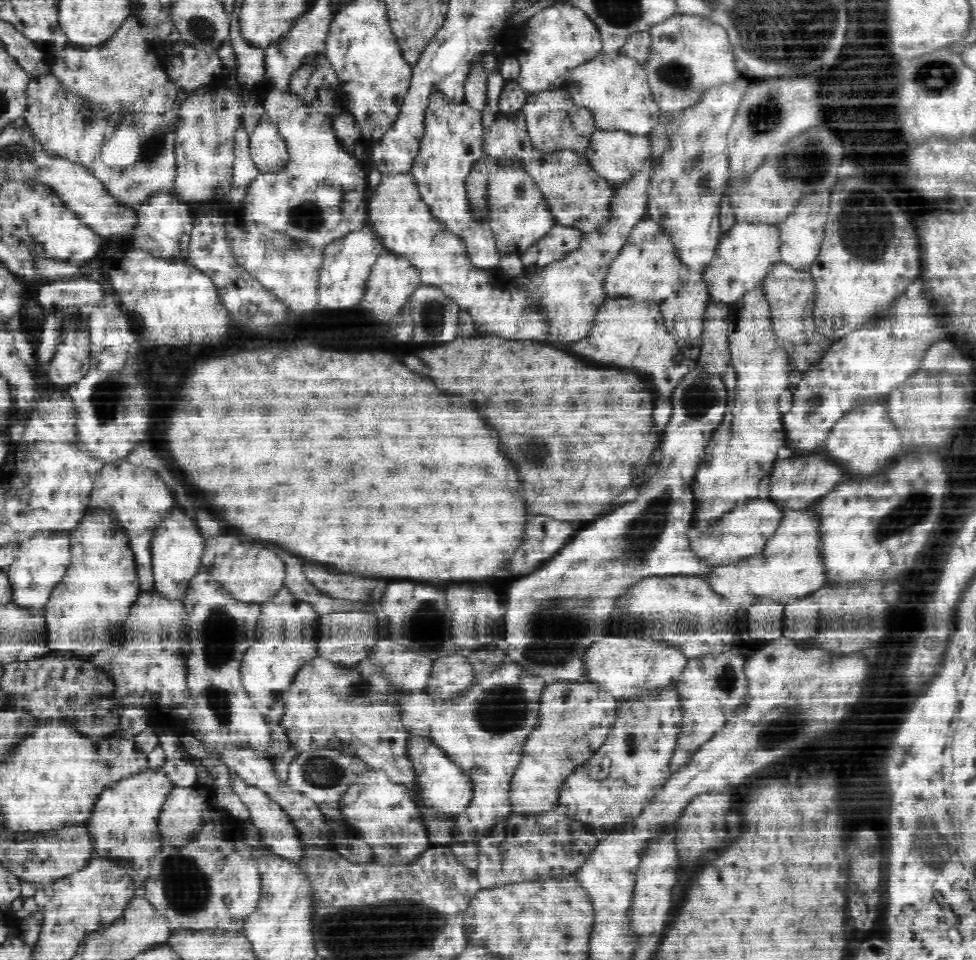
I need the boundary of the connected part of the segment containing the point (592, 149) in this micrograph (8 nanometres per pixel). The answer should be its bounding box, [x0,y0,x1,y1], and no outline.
[584,128,650,185]

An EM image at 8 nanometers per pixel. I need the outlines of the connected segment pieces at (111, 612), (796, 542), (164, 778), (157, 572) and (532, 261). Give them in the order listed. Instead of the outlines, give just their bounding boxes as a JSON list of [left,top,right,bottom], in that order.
[[45,512,140,656],[706,510,825,608],[85,768,173,887],[150,509,204,599],[521,223,583,267]]

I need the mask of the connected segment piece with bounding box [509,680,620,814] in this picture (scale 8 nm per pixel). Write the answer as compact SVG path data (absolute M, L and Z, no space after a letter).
M568 680L545 684L540 692L540 716L536 728L532 728L522 746L522 758L510 782L511 810L520 814L554 810L559 804L562 785L570 774L586 764L606 742L618 718L619 705L618 699L596 684L574 684Z

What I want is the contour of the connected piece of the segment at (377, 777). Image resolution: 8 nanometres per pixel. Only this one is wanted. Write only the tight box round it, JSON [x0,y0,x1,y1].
[339,765,424,834]

